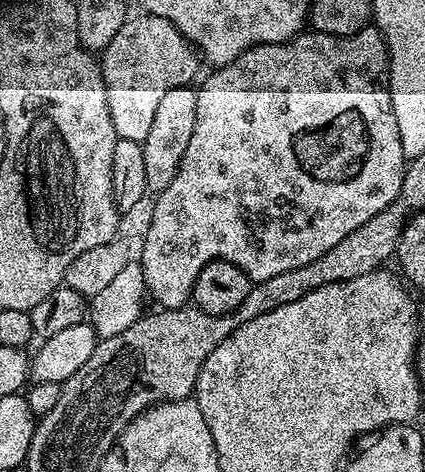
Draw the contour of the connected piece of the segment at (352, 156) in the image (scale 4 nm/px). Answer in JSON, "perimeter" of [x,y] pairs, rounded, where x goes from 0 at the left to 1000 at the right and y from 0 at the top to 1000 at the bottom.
{"perimeter":[[[882,57],[847,61],[824,78],[711,66],[675,87],[591,100],[572,108],[562,125],[504,144],[501,157],[482,174],[471,174],[459,227],[459,278],[449,278],[440,320],[431,320],[431,345],[421,345],[421,362],[412,362],[412,379],[402,379],[402,390],[367,411],[355,477],[336,489],[341,513],[332,519],[327,555],[341,610],[348,627],[372,638],[379,655],[438,653],[454,625],[459,591],[468,591],[468,574],[478,574],[478,566],[499,553],[553,557],[553,566],[562,566],[562,574],[572,574],[572,583],[581,583],[595,600],[638,591],[664,574],[694,574],[694,566],[722,566],[722,557],[741,557],[751,540],[779,532],[788,515],[816,506],[816,498],[854,481],[864,464],[882,464],[892,447],[901,447],[934,419],[948,396],[958,335],[948,303],[939,303],[939,261],[929,261],[929,235],[911,186],[915,114],[906,102],[904,74]]]}

